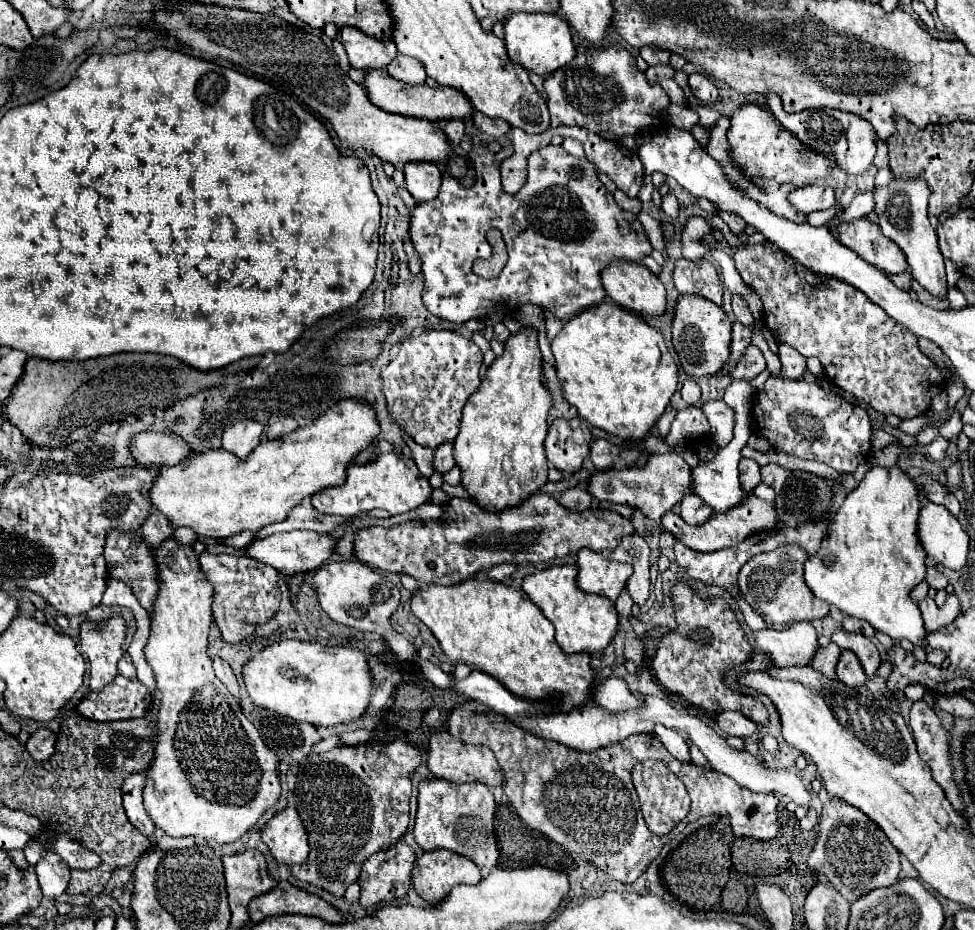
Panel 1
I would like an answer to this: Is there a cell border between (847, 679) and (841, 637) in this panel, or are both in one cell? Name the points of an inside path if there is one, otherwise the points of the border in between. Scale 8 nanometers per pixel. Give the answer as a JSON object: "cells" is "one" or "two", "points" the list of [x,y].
{"cells":"two","points":[[843,650],[849,650],[849,652],[856,654],[856,657],[860,660],[861,668],[864,668],[866,672],[867,678]]}

